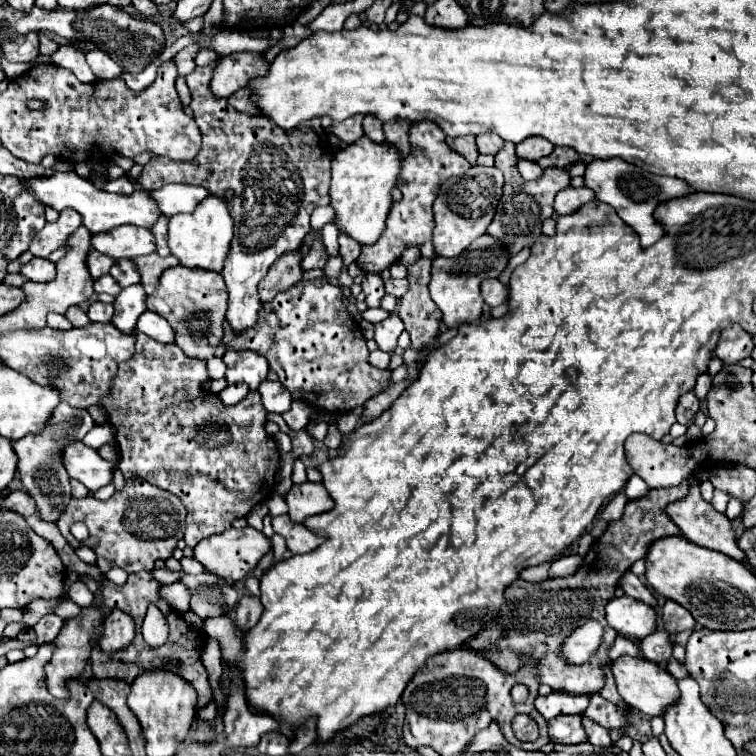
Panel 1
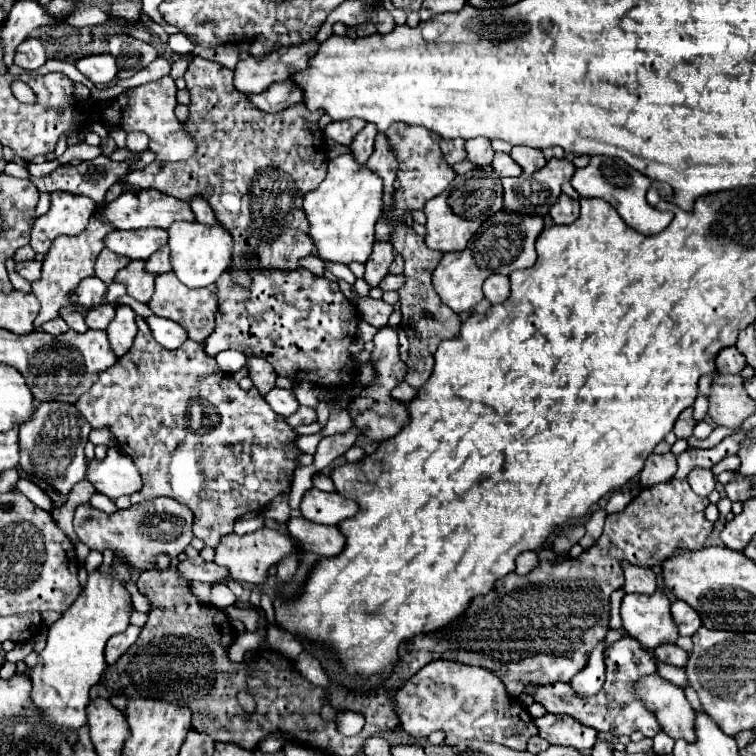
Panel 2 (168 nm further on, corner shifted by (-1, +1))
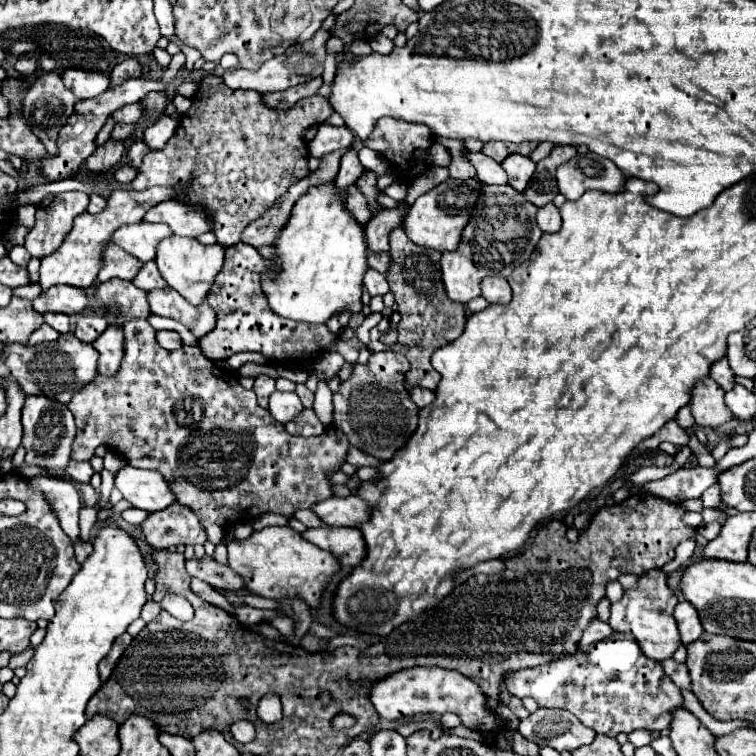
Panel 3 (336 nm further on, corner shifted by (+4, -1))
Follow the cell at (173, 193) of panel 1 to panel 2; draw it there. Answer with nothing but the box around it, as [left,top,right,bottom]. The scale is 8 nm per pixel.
[190,198,216,224]

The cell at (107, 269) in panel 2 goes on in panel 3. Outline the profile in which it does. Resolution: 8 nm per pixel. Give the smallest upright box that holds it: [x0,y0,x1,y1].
[99,244,141,282]

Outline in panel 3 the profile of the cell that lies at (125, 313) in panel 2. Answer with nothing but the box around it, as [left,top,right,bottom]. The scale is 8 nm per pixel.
[95,324,123,376]

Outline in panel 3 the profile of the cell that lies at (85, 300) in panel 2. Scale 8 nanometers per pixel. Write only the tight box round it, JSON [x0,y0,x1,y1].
[33,286,89,316]

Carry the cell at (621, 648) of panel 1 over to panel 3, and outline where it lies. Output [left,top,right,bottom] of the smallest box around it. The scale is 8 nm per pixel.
[505,638,681,736]

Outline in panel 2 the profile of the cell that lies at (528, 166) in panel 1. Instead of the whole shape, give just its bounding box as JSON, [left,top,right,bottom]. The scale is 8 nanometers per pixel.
[492,152,522,178]

